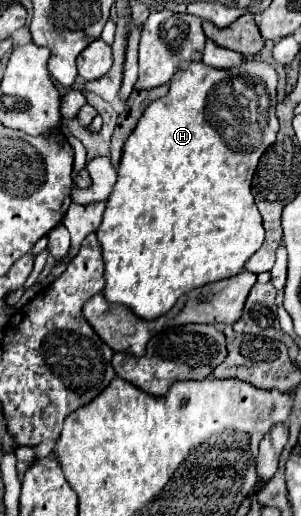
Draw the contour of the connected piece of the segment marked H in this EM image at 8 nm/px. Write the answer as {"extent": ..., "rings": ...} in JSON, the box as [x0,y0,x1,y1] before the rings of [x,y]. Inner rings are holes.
{"extent":[96,58,278,320],"rings":[[[246,58],[244,64],[240,64],[240,68],[234,68],[232,72],[228,70],[220,70],[220,68],[208,68],[202,62],[196,64],[188,64],[186,68],[180,68],[176,72],[176,76],[170,82],[170,90],[164,98],[154,100],[144,116],[140,118],[138,126],[134,128],[134,132],[130,134],[130,138],[124,144],[122,150],[122,160],[118,166],[118,182],[114,184],[110,198],[106,202],[106,212],[104,212],[104,220],[100,224],[100,228],[96,230],[98,240],[102,244],[102,256],[104,256],[104,278],[106,278],[106,286],[104,286],[104,298],[108,298],[108,302],[118,302],[118,304],[126,304],[128,308],[132,308],[132,312],[136,312],[136,316],[144,318],[144,320],[154,320],[162,314],[166,314],[176,300],[198,286],[204,286],[208,282],[216,282],[216,280],[224,280],[230,276],[236,276],[244,270],[244,264],[250,256],[254,256],[254,252],[262,246],[264,242],[264,228],[262,217],[254,196],[250,192],[250,184],[254,178],[254,170],[258,166],[260,156],[266,152],[266,148],[270,144],[274,144],[276,134],[278,134],[278,120],[276,120],[276,86],[278,86],[278,72],[272,64],[262,62],[262,60],[254,60],[254,58]]]}

